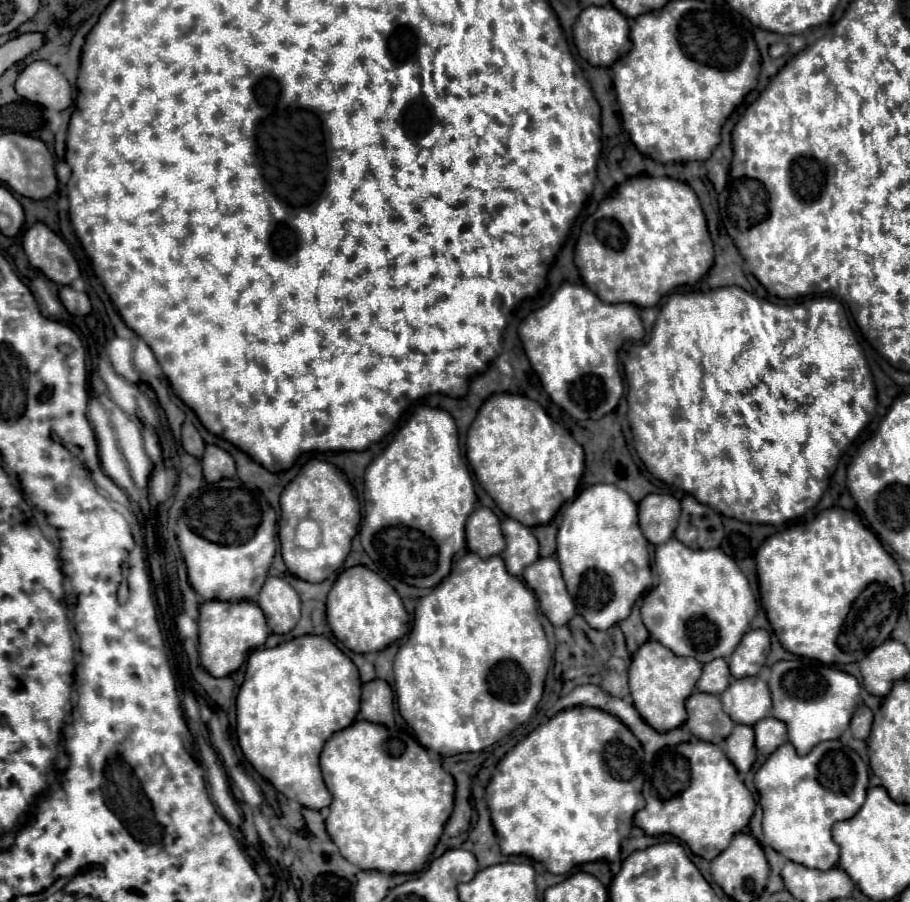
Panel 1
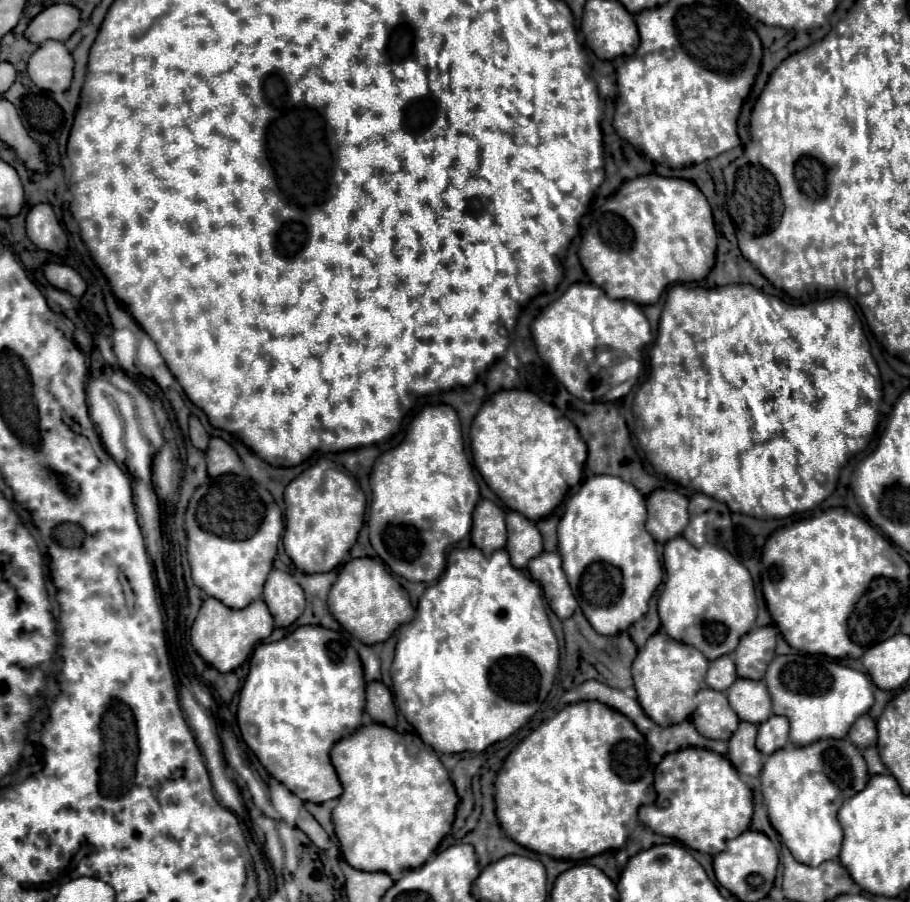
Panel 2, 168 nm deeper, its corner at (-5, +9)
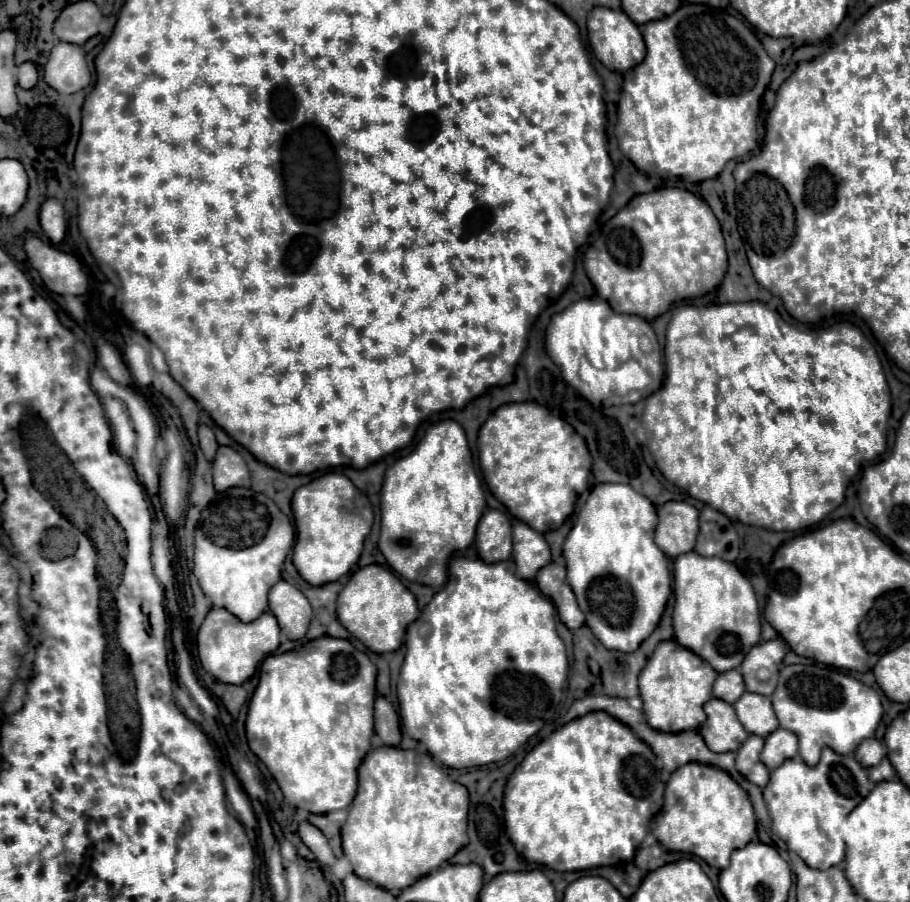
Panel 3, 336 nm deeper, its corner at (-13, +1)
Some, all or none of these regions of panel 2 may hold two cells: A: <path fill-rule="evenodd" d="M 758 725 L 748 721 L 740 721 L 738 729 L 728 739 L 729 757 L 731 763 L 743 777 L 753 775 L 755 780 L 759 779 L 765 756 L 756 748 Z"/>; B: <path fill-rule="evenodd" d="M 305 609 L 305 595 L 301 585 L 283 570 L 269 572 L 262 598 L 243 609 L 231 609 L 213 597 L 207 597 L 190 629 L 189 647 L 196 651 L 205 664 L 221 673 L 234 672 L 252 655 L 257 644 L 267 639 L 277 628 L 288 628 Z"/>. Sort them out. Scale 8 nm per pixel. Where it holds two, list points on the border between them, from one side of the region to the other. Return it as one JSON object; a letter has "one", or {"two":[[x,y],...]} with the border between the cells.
{"A":"one","B":{"two":[[262,598],[269,610],[274,626]]}}

